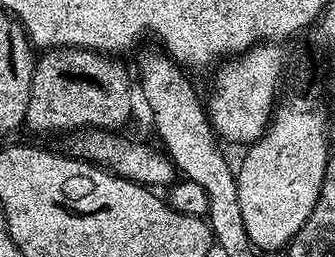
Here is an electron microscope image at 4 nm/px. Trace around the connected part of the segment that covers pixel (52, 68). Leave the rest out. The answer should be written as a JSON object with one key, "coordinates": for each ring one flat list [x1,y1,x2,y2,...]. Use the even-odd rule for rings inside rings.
{"coordinates":[[65,46,63,48,53,48,43,51,43,53,36,58,36,71,32,77,32,83,30,84,30,104,28,105,26,116,24,117,27,127,31,127,34,130,68,130,67,132,87,130,89,128,93,130,119,131,121,129,120,125,132,114,132,90,134,94,133,79,132,82,128,79,128,70,119,62,120,60,119,57,109,56,98,50,82,50,74,46]]}

